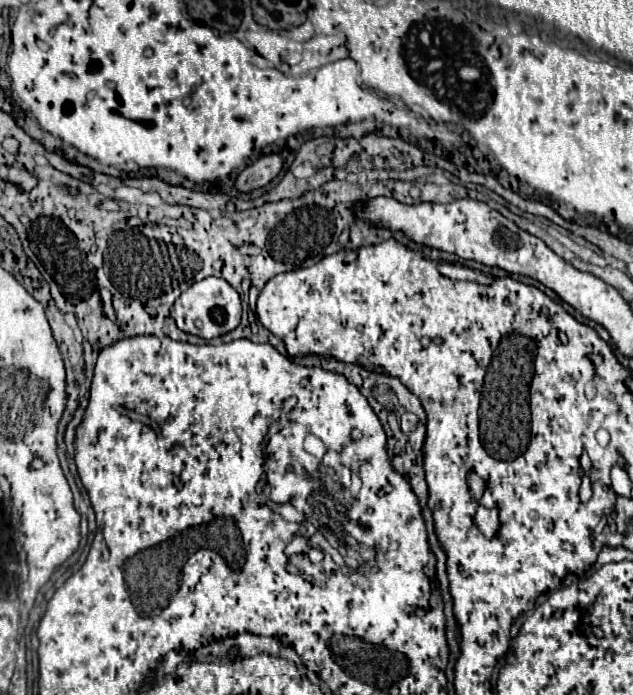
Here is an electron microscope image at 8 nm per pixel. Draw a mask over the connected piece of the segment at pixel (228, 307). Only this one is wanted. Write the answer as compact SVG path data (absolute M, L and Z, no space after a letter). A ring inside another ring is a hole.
M206 277L198 283L192 283L172 305L172 319L176 321L178 329L202 339L216 339L224 333L230 333L240 323L240 297L224 279L218 277Z

